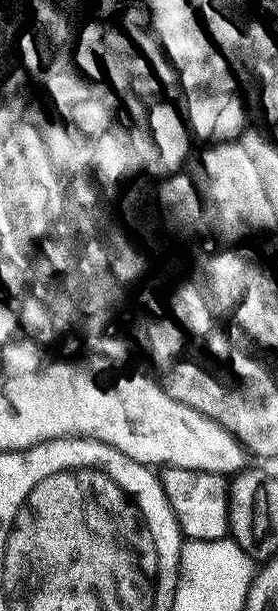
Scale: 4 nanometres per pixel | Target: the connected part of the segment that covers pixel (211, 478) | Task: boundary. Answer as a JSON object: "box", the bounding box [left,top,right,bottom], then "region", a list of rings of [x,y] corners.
{"box":[162,467,232,544],"region":[[[165,467],[162,479],[166,498],[170,498],[170,506],[188,540],[213,544],[219,540],[229,539],[232,497],[229,481],[225,477],[215,476],[209,472],[191,472],[185,468]]]}

